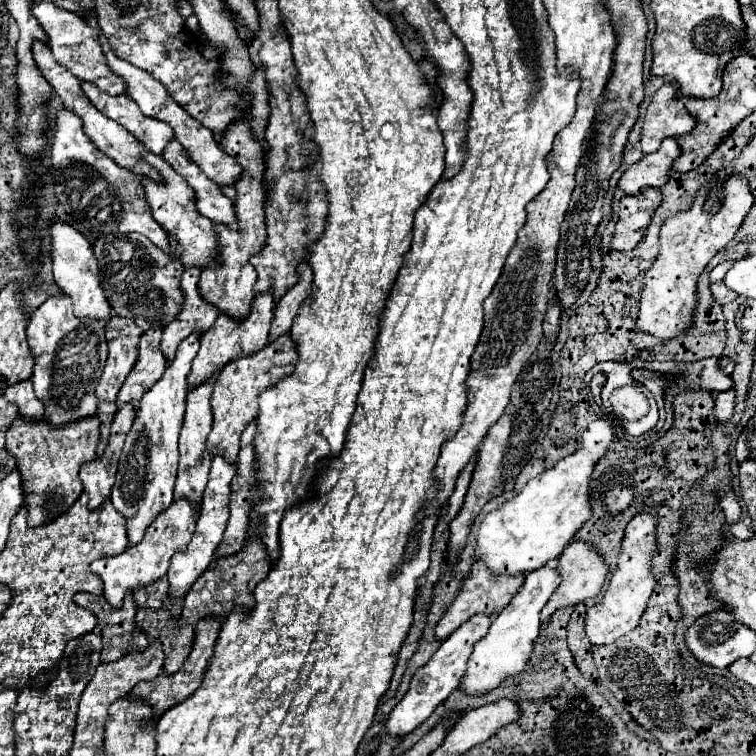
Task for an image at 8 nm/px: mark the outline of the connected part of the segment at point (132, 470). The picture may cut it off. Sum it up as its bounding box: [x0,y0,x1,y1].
[110,333,202,545]

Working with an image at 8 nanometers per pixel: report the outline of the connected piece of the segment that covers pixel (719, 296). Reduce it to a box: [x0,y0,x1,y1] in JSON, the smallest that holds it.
[712,281,738,305]

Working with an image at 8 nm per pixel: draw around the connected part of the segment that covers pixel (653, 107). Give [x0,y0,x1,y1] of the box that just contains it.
[640,85,694,153]

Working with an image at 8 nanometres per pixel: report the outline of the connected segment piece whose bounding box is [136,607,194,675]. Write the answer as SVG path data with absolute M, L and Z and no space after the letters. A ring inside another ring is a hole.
M138 607L136 625L144 629L148 637L162 641L162 649L166 653L164 673L176 673L192 649L194 627L178 623L178 619L174 619L168 609L148 607Z

